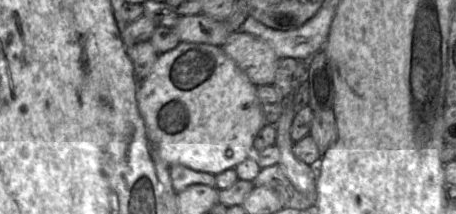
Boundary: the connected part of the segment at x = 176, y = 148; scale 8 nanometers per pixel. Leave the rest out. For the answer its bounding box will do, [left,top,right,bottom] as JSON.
[137,42,266,176]

